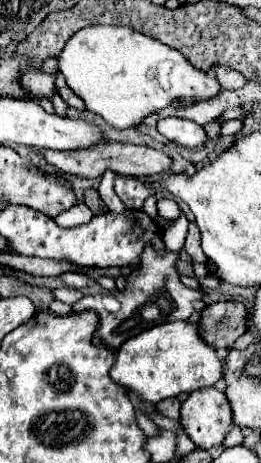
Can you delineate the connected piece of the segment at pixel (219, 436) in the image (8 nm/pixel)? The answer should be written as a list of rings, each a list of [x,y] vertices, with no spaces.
[[[216,387],[196,389],[180,405],[180,423],[196,447],[222,447],[222,441],[232,427],[228,399]]]

